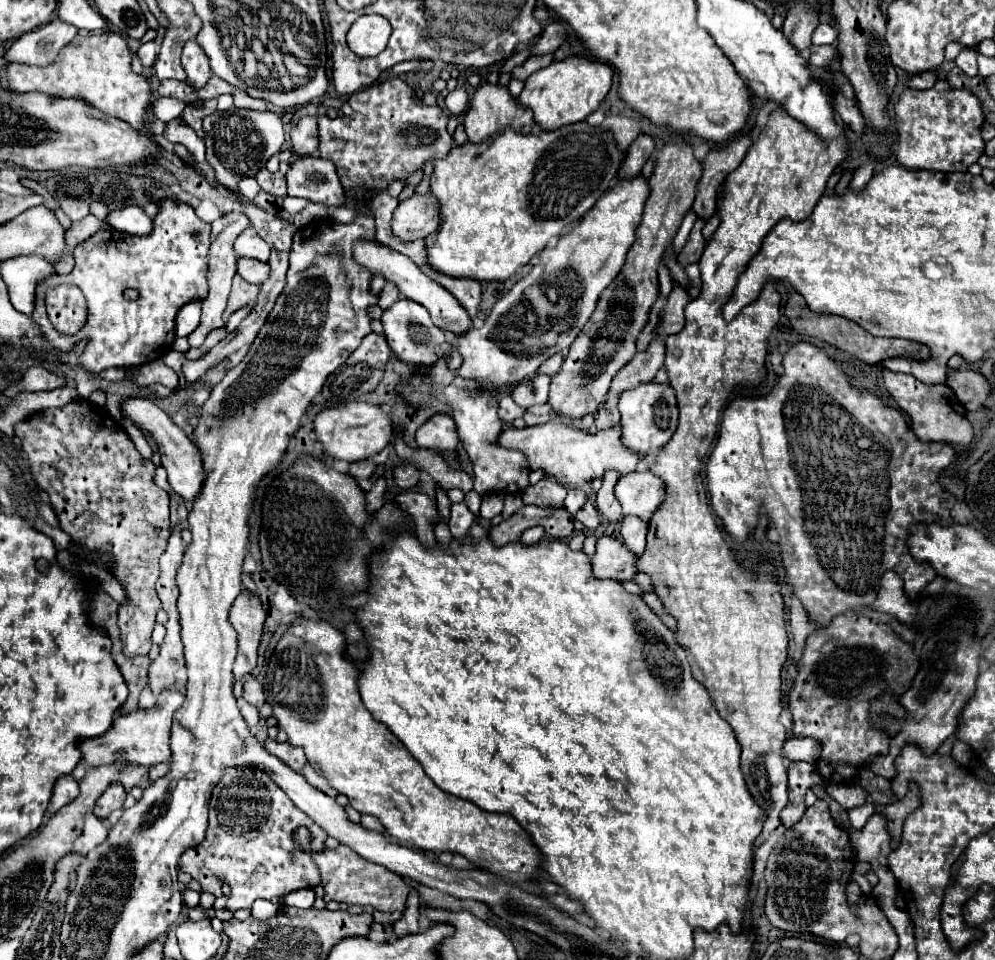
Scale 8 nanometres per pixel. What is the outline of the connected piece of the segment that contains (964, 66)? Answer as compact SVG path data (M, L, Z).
M963 49L959 53L959 57L955 59L955 65L969 77L973 77L975 73L975 65L977 65L977 57L975 57L975 51L969 51L969 49Z

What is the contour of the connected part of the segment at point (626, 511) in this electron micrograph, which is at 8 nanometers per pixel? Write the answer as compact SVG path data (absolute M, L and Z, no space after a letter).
M629 473L621 475L615 487L615 497L621 503L623 515L637 515L645 523L661 507L665 485L653 473Z

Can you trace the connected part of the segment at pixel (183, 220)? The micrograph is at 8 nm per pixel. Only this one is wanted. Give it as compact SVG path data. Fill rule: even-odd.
M165 199L161 201L161 209L159 215L153 219L153 231L145 237L135 237L135 235L127 235L127 233L119 233L115 229L107 229L107 231L99 231L93 237L89 237L87 241L83 241L81 245L75 247L75 269L69 275L53 275L47 277L45 281L41 281L37 285L37 293L35 293L35 311L33 311L33 319L35 323L41 327L43 335L49 339L49 343L53 347L59 349L69 349L73 347L75 341L81 339L89 339L85 353L81 357L83 367L87 367L93 373L101 373L109 367L141 367L147 365L159 357L163 357L175 341L175 315L177 311L189 303L189 301L201 301L207 297L207 253L209 253L209 235L211 235L211 225L203 223L193 207L181 203L181 201L171 201ZM193 233L199 233L199 239L193 237ZM57 285L77 285L87 299L87 309L89 309L89 317L87 317L87 325L85 329L81 329L75 335L63 335L59 333L47 315L45 309L45 293ZM131 287L139 293L139 297L135 301L125 301L121 297L121 293Z

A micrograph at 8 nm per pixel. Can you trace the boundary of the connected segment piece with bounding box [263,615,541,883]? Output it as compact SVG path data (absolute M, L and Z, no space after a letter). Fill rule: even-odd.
M299 615L299 617L291 623L291 627L283 633L283 637L279 639L279 643L277 643L277 647L275 647L271 659L269 659L269 665L267 665L267 675L265 675L265 681L267 681L267 683L263 683L263 685L265 685L265 699L267 699L267 703L273 707L273 717L277 719L277 729L281 729L281 731L287 733L287 741L289 741L291 745L305 749L305 755L307 755L309 765L311 765L323 779L327 779L329 785L331 785L337 793L347 795L349 805L351 805L353 809L357 809L359 813L367 813L367 815L379 817L381 823L383 823L383 827L385 827L385 831L387 831L389 835L397 837L399 841L413 843L413 847L419 847L419 849L423 849L423 851L433 851L433 853L441 853L441 851L453 851L453 853L455 853L455 851L457 851L457 853L461 853L463 857L467 857L469 861L473 861L477 867L487 869L487 871L491 871L491 873L497 873L497 875L501 875L501 877L509 877L509 879L515 881L515 883L519 883L519 881L531 881L531 879L535 877L535 871L539 869L539 859L541 859L541 857L539 857L537 847L531 843L531 839L527 839L529 835L525 833L525 829L523 829L511 815L487 813L487 811L475 807L475 803L471 803L471 801L467 801L467 799L459 799L457 795L451 795L451 793L447 793L447 791L435 787L435 783L433 783L433 781L427 777L427 773L423 771L421 763L419 763L419 761L407 751L407 747L391 733L391 729L389 729L387 725L379 723L373 715L369 715L369 711L367 711L367 707L363 705L361 695L359 695L359 687L357 687L359 675L361 675L361 667L359 667L357 663L353 663L353 661L345 655L345 637L343 637L343 633L341 633L339 629L335 629L333 625L325 623L325 621L311 621L311 619L303 617L303 615Z

